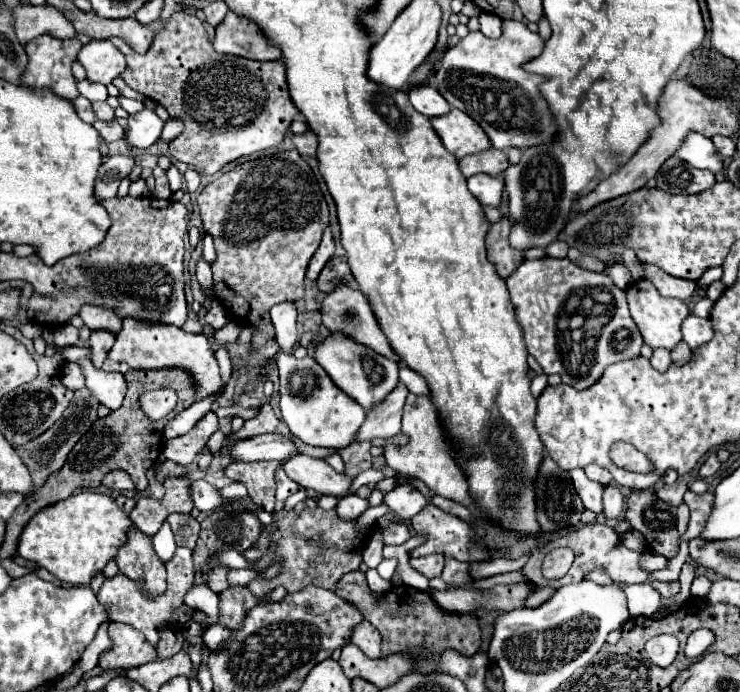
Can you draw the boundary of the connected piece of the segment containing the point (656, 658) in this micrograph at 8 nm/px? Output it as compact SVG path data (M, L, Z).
M661 634L661 636L651 638L647 642L645 650L647 650L647 656L653 664L669 666L675 660L677 652L679 652L679 640L671 634Z

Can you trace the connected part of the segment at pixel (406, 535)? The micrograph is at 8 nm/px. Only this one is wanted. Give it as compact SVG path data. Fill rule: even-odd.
M399 520L391 522L387 528L381 528L381 534L383 534L383 542L387 546L391 546L391 544L399 546L399 544L403 544L403 542L407 542L411 538L409 526L403 524L403 522L399 522Z

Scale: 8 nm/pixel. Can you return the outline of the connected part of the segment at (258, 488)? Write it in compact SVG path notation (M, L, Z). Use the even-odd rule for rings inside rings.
M235 462L225 468L225 476L247 486L249 498L267 512L275 508L275 470L279 462Z

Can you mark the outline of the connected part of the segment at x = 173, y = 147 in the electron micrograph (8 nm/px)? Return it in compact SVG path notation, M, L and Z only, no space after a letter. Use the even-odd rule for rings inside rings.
M177 12L169 18L163 30L155 32L153 44L145 54L137 54L125 44L121 38L111 38L111 42L125 54L127 68L121 74L125 84L139 94L155 100L165 106L171 118L183 120L183 132L169 144L169 152L173 160L191 164L199 174L215 174L225 164L249 156L259 150L267 150L277 146L285 134L289 132L289 124L299 116L299 110L293 106L285 82L285 66L281 60L277 62L255 62L233 54L219 54L213 50L209 42L209 34L205 32L203 22L197 16L189 16L185 12Z

